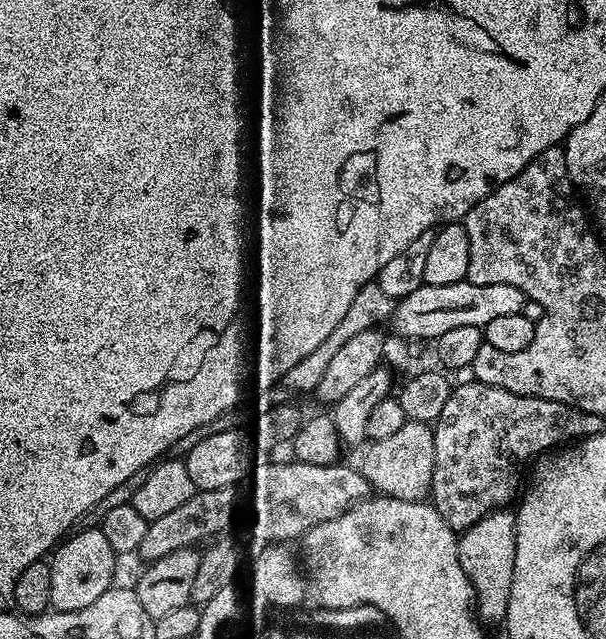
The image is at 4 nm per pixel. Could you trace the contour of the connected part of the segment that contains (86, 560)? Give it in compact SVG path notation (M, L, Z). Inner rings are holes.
M98 528L79 530L69 533L55 547L50 558L50 600L52 601L51 609L53 611L87 608L94 600L98 599L98 596L102 596L104 592L114 586L112 577L116 574L116 562L118 562L118 555L114 552L114 548L110 548L110 543L106 541L106 536L102 536L102 532Z

